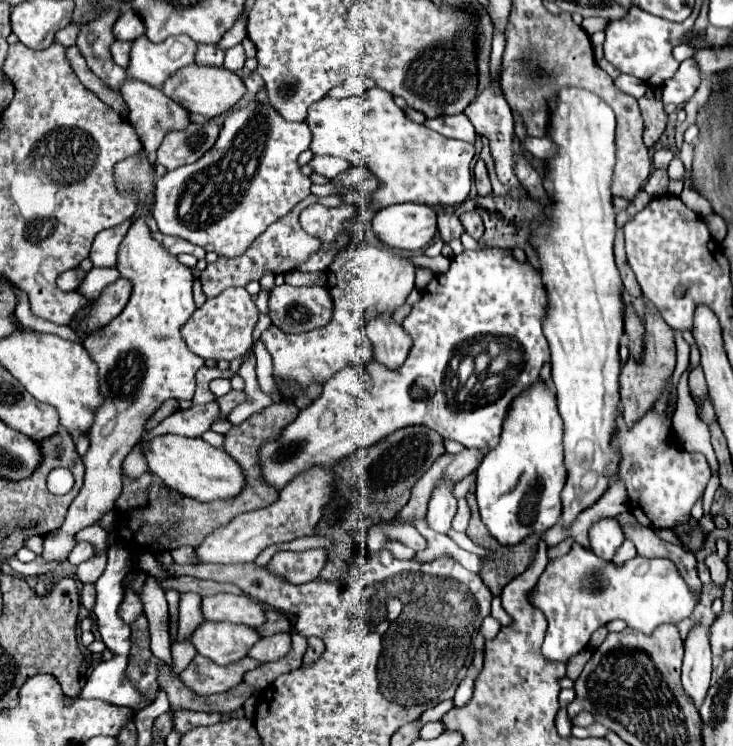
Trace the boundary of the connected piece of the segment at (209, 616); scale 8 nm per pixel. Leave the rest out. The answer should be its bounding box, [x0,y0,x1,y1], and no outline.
[202,594,264,628]

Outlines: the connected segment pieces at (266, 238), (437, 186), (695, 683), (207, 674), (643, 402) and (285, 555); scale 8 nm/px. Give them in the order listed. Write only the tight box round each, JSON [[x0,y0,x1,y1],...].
[[200,194,342,298],[306,86,474,214],[682,624,712,704],[180,656,260,696],[620,302,676,426],[268,548,326,584]]

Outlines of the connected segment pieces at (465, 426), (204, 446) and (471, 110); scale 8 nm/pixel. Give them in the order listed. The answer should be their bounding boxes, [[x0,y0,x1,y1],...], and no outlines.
[[260,248,550,490],[142,434,244,502],[464,82,520,190]]

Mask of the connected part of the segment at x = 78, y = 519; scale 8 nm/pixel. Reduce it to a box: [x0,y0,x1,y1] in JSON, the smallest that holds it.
[42,152,204,562]

